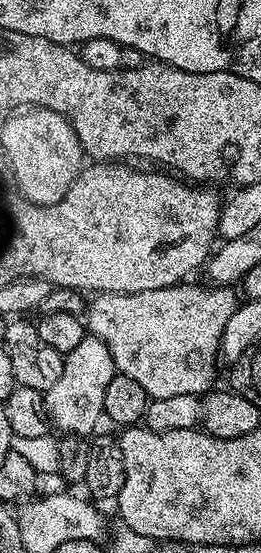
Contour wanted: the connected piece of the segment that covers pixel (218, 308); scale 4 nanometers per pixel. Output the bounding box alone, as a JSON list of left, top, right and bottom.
[84,283,240,401]

